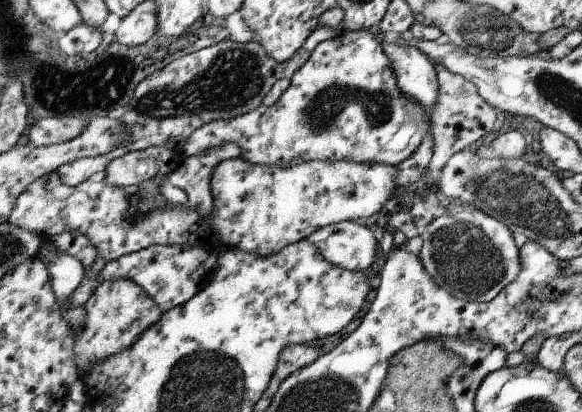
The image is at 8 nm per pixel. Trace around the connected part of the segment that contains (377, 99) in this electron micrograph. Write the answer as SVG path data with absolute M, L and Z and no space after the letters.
M359 30L354 33L348 31L347 34L341 34L334 38L323 40L318 43L312 50L304 65L299 67L289 80L289 87L281 93L278 100L272 106L264 106L262 103L255 110L251 110L247 114L237 116L228 120L213 120L201 126L197 131L188 137L188 141L179 150L181 157L197 155L207 148L221 145L225 142L235 142L240 147L240 155L252 164L265 164L270 166L289 167L296 166L301 162L309 160L353 160L355 163L376 163L389 164L396 166L398 163L405 161L411 155L415 154L420 147L420 143L424 139L424 135L430 129L430 121L425 116L424 109L420 103L414 102L411 98L406 98L401 95L401 91L397 85L397 79L394 71L389 63L388 56L384 54L383 48L380 46L380 41L368 33L368 30Z

